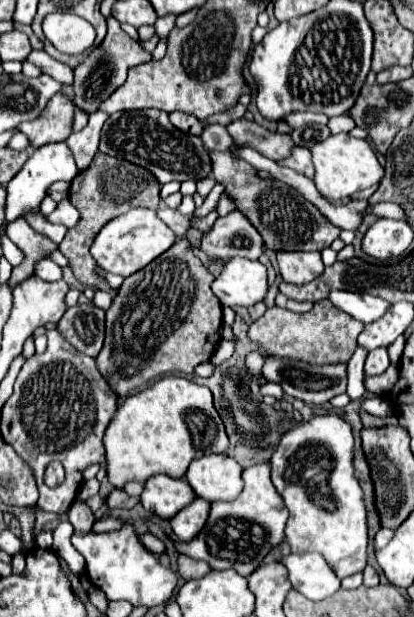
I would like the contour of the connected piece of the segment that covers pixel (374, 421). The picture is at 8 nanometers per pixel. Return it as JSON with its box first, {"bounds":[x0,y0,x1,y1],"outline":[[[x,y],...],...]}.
{"bounds":[361,412,397,428],"outline":[[[361,412],[361,422],[363,422],[363,426],[367,426],[367,428],[381,428],[381,426],[385,426],[387,422],[397,422],[397,418],[379,418],[379,416],[373,416],[373,414],[369,414],[369,412]]]}

